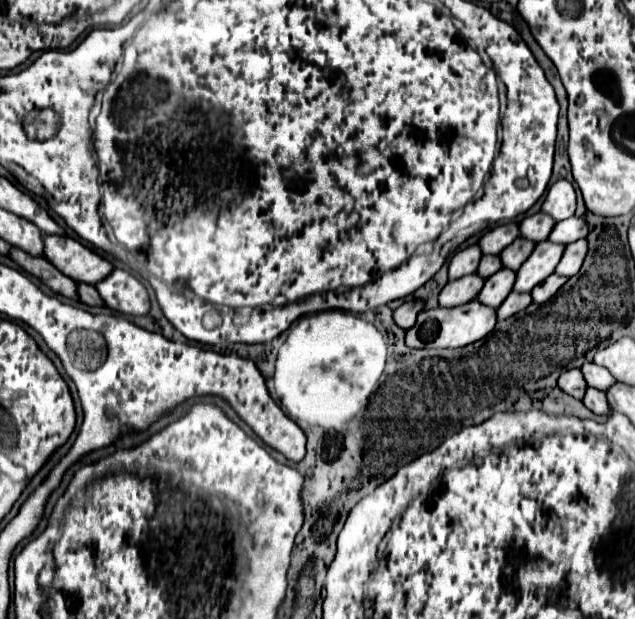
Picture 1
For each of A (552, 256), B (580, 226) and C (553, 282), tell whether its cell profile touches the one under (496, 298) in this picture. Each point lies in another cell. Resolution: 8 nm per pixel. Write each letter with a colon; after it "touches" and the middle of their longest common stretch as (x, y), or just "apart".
A: touches (514, 280)
B: apart
C: apart

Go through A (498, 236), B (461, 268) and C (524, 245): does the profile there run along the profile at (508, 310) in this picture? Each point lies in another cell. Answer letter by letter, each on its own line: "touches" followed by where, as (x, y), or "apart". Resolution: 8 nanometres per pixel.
A: apart
B: apart
C: apart

